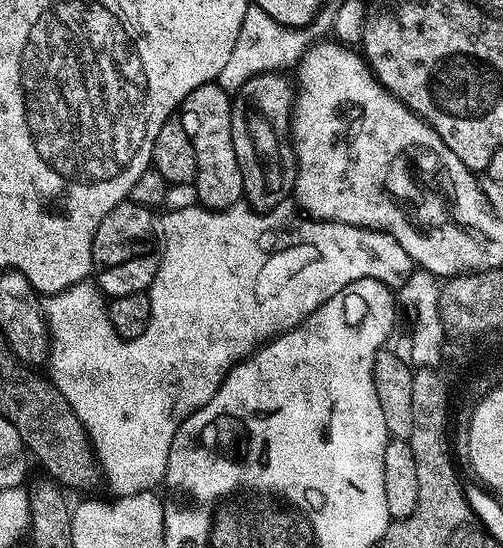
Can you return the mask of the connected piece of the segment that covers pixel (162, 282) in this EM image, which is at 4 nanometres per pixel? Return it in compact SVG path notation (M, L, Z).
M294 201L283 202L275 210L266 212L256 212L246 204L230 206L228 210L204 210L202 206L196 204L180 210L168 209L162 215L163 220L163 265L159 268L159 274L155 277L155 283L151 285L149 297L151 299L151 319L147 325L147 330L141 332L141 336L124 340L119 337L119 333L113 328L113 324L107 315L104 295L94 281L84 280L65 288L60 294L50 295L46 299L45 309L47 311L47 328L51 332L51 353L49 355L50 381L55 383L60 392L69 400L73 412L81 420L81 424L87 430L90 445L93 447L98 461L101 463L102 473L105 480L111 484L116 491L116 495L128 495L150 491L159 482L162 483L167 477L167 461L169 460L169 448L173 448L173 436L181 428L183 421L193 412L197 412L217 392L217 388L225 380L228 372L235 367L237 362L242 362L265 342L270 342L272 338L279 334L284 334L294 326L299 326L310 316L321 304L325 304L341 288L353 284L357 280L372 278L381 284L392 288L400 288L406 284L413 271L413 263L409 252L397 244L393 236L384 234L381 230L369 230L366 226L350 226L340 222L321 222L314 218L304 216L297 209Z

